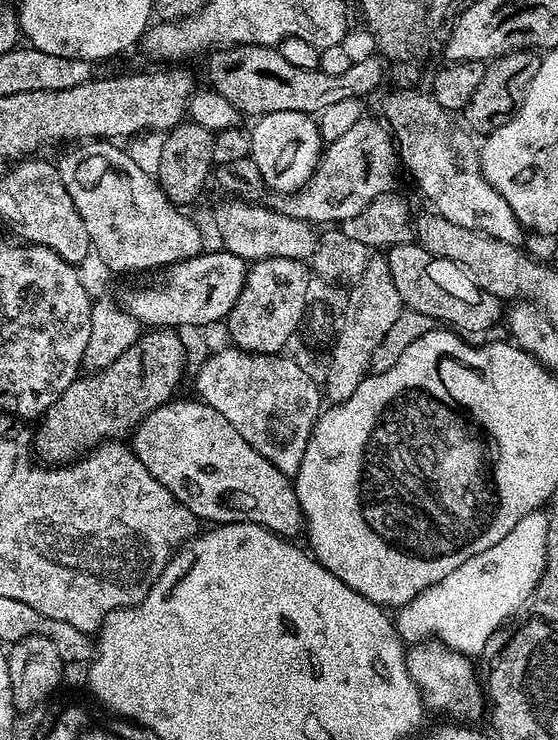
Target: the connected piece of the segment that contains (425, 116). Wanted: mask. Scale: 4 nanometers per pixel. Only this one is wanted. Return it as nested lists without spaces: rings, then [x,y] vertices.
[[[427,91],[396,92],[384,100],[384,116],[383,119],[394,137],[394,143],[402,153],[403,167],[404,164],[408,167],[408,172],[416,179],[421,194],[432,203],[431,211],[435,215],[446,218],[446,222],[454,222],[454,226],[459,228],[483,232],[491,240],[514,245],[521,243],[522,225],[518,222],[514,210],[510,210],[510,202],[506,202],[494,190],[494,186],[486,182],[480,169],[477,145],[475,143],[472,145],[473,137],[463,127],[456,128],[455,122],[452,121],[453,117],[432,95]]]

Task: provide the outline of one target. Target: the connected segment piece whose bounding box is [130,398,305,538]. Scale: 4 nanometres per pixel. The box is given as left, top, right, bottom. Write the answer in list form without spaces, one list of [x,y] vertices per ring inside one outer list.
[[[173,398],[146,414],[146,418],[142,418],[142,422],[132,433],[130,447],[142,466],[146,466],[146,470],[166,490],[170,490],[172,497],[186,506],[186,510],[190,510],[197,521],[209,520],[207,523],[212,526],[257,524],[285,538],[296,538],[299,532],[301,535],[305,527],[304,515],[289,476],[282,474],[278,466],[262,458],[262,454],[258,454],[258,450],[254,450],[254,446],[250,446],[250,442],[246,442],[246,438],[242,438],[242,434],[238,434],[238,430],[234,430],[234,426],[230,426],[230,422],[226,422],[226,418],[218,414],[218,410],[214,410],[214,406],[205,404],[199,398],[180,399]]]

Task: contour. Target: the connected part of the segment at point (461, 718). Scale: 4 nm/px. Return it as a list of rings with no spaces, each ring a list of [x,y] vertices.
[[[433,638],[413,643],[407,649],[406,670],[410,670],[410,678],[418,686],[425,709],[445,712],[445,717],[456,722],[476,722],[486,712],[486,688],[476,677],[476,668],[469,657],[463,656],[453,648]]]

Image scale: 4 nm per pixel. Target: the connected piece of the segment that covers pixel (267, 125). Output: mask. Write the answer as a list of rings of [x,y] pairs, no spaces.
[[[278,110],[255,121],[250,128],[251,157],[262,174],[265,185],[276,194],[300,191],[314,174],[320,161],[322,139],[317,121],[309,113],[294,110]]]

